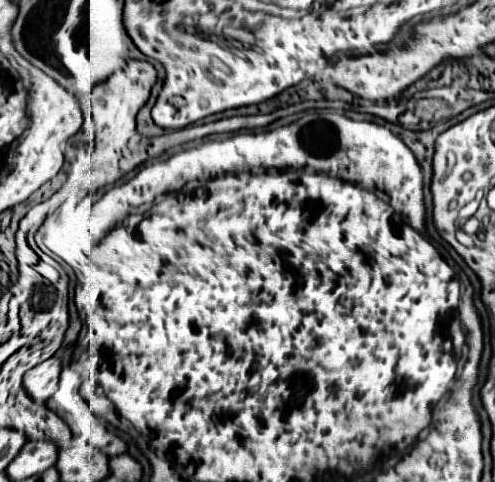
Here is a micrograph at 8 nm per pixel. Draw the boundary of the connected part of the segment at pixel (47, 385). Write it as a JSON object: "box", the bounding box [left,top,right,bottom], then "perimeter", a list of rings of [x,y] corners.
{"box":[23,356,61,404],"perimeter":[[[53,356],[25,372],[23,388],[35,402],[43,404],[55,394],[59,384],[59,374],[61,374],[61,360]]]}

